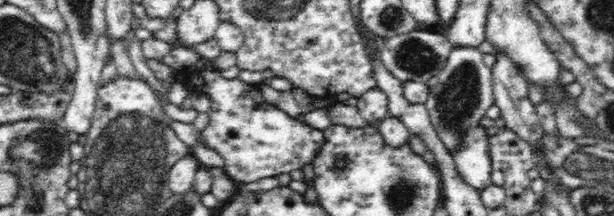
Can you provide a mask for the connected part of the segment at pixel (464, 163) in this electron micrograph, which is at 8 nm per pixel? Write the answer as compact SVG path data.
M478 123L476 129L468 129L462 137L459 151L450 154L460 180L474 190L482 190L491 184L493 157L489 153L486 128Z

